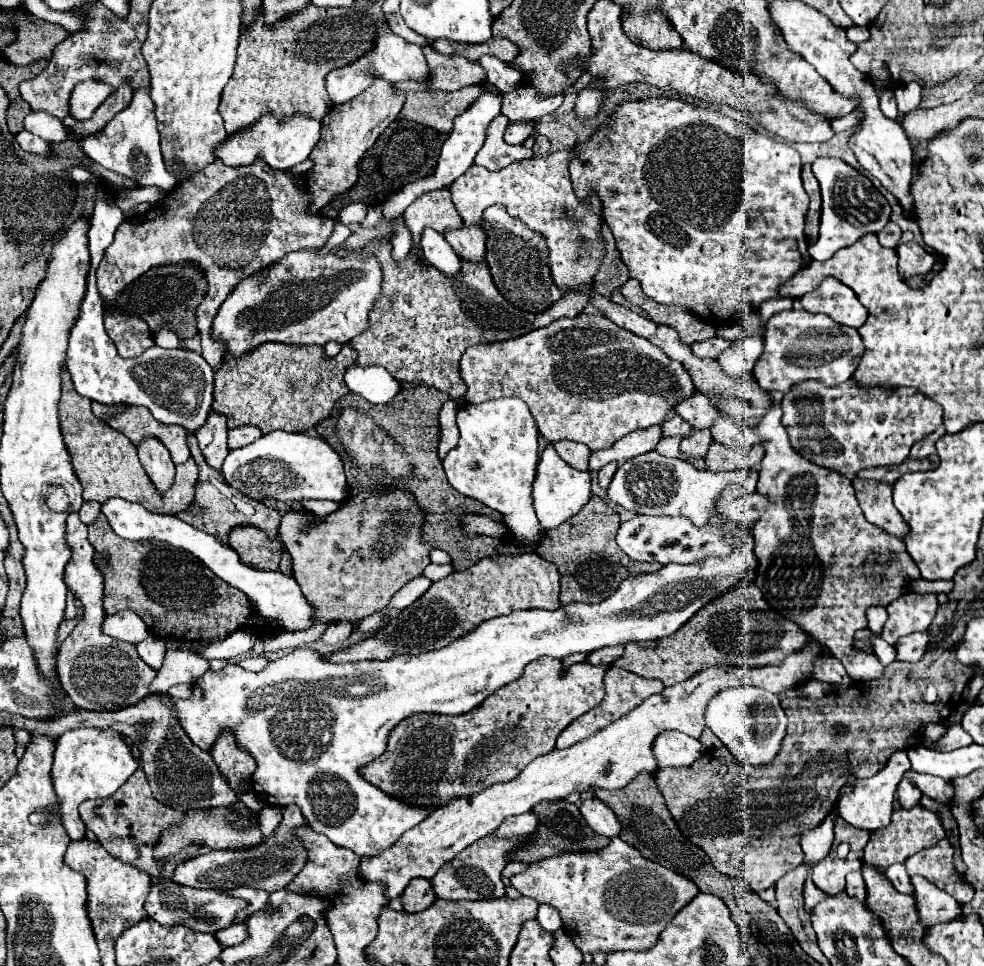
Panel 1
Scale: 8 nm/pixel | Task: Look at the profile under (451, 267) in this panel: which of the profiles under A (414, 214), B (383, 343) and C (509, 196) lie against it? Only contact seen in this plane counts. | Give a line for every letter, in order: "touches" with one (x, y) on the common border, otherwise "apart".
A: touches (422, 231)
B: touches (438, 268)
C: apart

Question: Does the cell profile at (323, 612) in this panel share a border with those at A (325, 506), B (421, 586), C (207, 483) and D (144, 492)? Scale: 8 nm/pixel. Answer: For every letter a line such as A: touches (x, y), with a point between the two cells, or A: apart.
A: touches (329, 513)
B: touches (402, 587)
C: touches (278, 526)
D: apart

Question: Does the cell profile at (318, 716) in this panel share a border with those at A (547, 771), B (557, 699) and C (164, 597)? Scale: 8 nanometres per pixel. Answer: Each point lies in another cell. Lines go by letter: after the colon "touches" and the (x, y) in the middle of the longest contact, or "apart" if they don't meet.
A: touches (400, 837)
B: touches (438, 714)
C: apart

